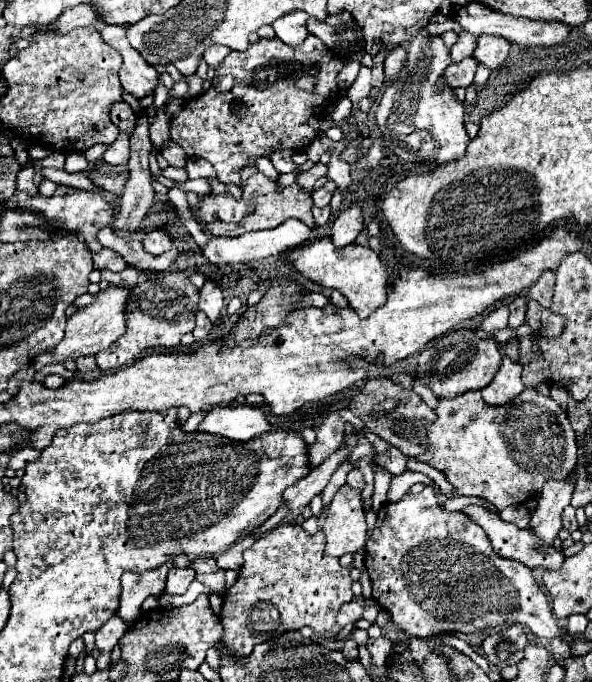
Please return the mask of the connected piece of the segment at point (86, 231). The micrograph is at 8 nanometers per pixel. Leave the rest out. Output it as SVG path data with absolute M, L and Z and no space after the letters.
M58 186L54 196L52 198L46 198L42 194L38 194L36 198L30 198L26 192L16 192L12 196L10 202L6 202L4 206L10 206L10 208L28 208L32 212L38 212L38 214L44 214L46 220L52 222L52 226L66 226L68 230L74 230L74 232L80 232L86 240L86 244L90 244L90 250L96 254L102 250L102 246L98 244L96 240L96 232L102 228L102 226L108 226L112 222L112 208L110 204L106 204L100 196L92 194L92 192L86 192L86 190L74 190L74 188L66 188L66 186Z

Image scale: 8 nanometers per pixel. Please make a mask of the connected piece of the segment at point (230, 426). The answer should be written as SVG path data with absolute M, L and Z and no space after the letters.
M216 406L212 408L198 430L212 432L236 442L248 442L264 432L276 430L278 426L272 424L266 416L266 412L260 406Z

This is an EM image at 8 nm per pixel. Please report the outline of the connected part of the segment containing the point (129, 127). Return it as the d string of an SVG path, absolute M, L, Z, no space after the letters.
M116 102L110 110L110 118L112 122L126 134L132 134L134 132L134 126L136 126L136 116L130 108L128 102Z

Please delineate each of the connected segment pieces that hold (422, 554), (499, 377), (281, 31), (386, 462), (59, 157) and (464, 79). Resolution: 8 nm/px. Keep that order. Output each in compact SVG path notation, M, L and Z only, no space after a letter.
M426 486L420 494L406 494L400 502L396 504L386 504L382 508L382 512L378 512L378 520L376 520L376 526L374 526L374 532L370 536L370 540L366 542L366 572L370 574L370 580L372 580L372 598L374 602L390 612L392 616L392 624L402 630L404 634L408 636L430 636L434 632L464 632L464 634L492 634L496 630L504 630L506 626L512 626L512 624L522 624L526 626L530 632L534 632L536 636L540 638L564 638L564 640L570 640L570 636L564 632L560 632L560 626L558 626L558 620L552 616L552 608L550 608L550 602L546 598L546 594L542 592L542 588L536 584L534 576L532 576L532 570L528 566L524 566L522 562L518 560L512 560L512 558L502 558L494 552L492 544L490 544L490 538L486 536L486 532L474 524L468 516L464 516L462 512L448 512L444 510L440 504L438 504L438 498L434 496L432 488Z
M502 358L502 366L496 372L494 380L482 390L482 398L490 406L500 406L504 402L510 402L514 396L518 396L524 390L522 384L522 364L512 362L510 358Z
M292 12L292 14L286 14L282 18L278 18L272 28L276 30L276 36L288 44L288 46L298 46L306 40L308 36L308 28L306 28L306 20L308 20L308 14L306 12Z
M390 446L386 450L386 454L380 454L376 458L376 464L384 466L384 469L388 470L392 475L400 475L406 472L406 462L408 462L408 458L394 446Z
M54 152L54 154L50 154L50 156L46 156L46 158L42 158L42 160L30 160L30 164L40 164L40 166L54 166L54 168L62 168L64 166L64 154L58 154L58 152Z
M464 58L458 64L450 64L446 68L446 74L442 74L442 86L450 86L450 88L468 88L472 84L474 72L476 72L478 64L474 58Z

